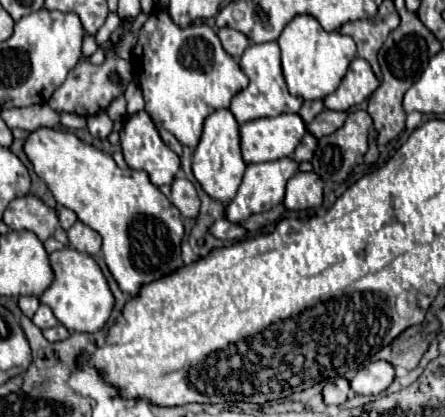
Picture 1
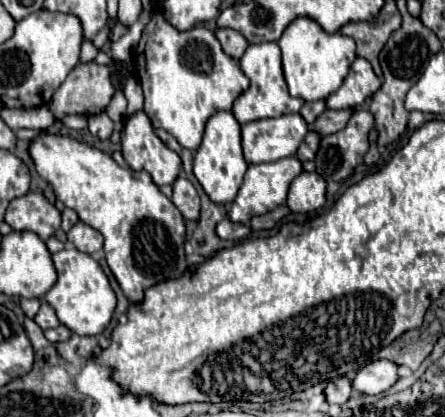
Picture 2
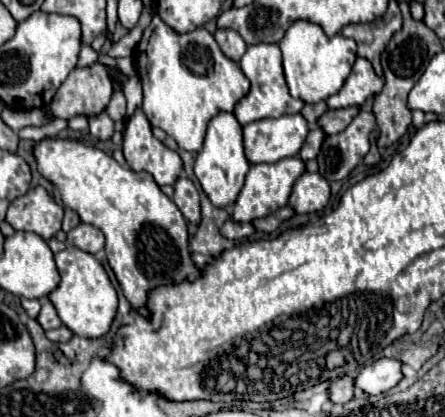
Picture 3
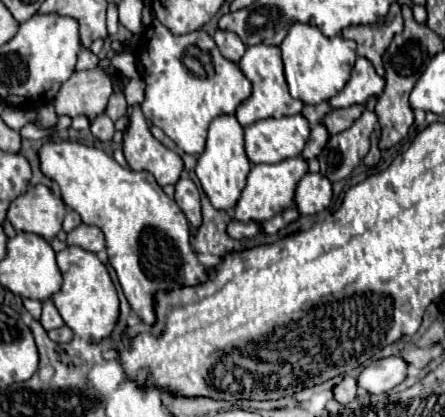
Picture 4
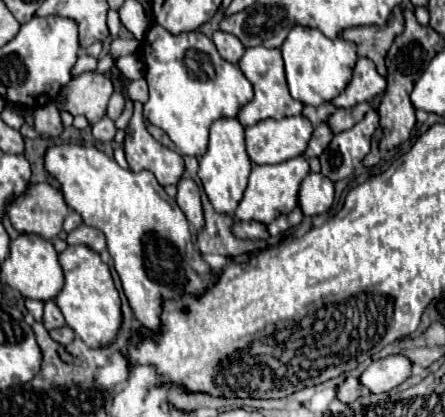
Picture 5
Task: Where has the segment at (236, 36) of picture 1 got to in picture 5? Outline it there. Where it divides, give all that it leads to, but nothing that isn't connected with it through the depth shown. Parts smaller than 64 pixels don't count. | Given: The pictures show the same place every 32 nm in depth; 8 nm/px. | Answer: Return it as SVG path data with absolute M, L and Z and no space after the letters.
M222 30L214 32L212 42L214 42L216 50L220 52L220 56L222 56L224 60L228 60L230 64L234 64L234 66L238 64L238 60L240 60L242 54L244 54L244 46L242 46L242 42L240 42L236 36L226 34L226 32L222 32Z

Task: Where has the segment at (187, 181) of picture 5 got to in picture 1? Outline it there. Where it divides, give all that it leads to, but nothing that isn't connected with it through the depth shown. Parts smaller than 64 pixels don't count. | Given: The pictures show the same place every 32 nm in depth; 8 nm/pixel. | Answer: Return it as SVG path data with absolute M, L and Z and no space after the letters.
M176 178L172 182L172 196L170 202L180 210L184 218L196 218L200 210L200 198L196 194L196 188L186 178Z

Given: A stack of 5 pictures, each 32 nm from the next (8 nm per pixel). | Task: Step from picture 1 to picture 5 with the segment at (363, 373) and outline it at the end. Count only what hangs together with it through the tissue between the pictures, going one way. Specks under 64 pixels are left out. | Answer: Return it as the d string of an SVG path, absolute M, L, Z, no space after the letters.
M394 354L394 356L374 360L360 376L360 382L370 392L384 394L384 392L390 392L396 386L400 386L404 380L408 380L410 374L412 374L410 358L406 358L402 354Z

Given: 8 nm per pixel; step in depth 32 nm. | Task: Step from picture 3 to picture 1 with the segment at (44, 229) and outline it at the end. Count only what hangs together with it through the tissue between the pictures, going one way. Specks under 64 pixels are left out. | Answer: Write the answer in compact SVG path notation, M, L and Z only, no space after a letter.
M28 194L8 204L4 212L4 222L12 230L30 230L40 240L46 240L58 228L58 214L54 208L44 204L38 196Z

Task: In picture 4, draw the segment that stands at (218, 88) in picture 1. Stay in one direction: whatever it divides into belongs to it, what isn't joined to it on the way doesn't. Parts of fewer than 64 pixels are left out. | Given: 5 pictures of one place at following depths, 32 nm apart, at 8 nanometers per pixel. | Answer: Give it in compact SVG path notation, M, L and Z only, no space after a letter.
M154 20L144 32L136 54L142 60L142 78L146 80L142 112L146 120L162 128L184 154L198 156L204 152L208 124L216 116L234 114L252 94L252 84L238 64L226 60L204 30L176 36Z

